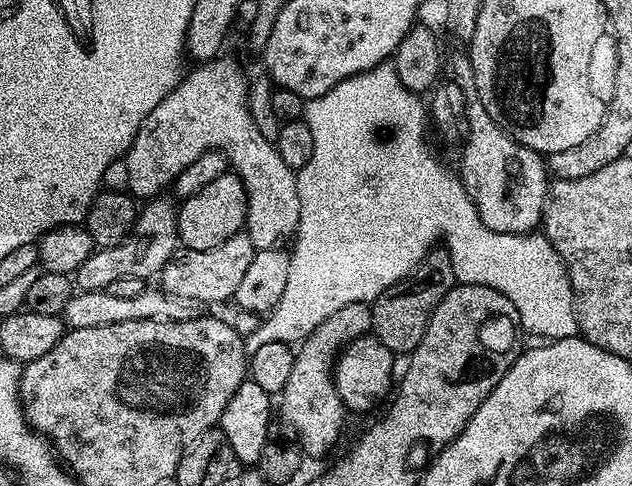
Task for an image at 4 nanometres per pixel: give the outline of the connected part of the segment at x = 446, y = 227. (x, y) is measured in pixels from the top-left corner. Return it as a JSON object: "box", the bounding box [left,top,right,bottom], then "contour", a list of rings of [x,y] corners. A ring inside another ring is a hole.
{"box":[244,62,578,357],"contour":[[[386,62],[375,66],[366,72],[360,72],[358,76],[347,78],[343,82],[335,85],[325,96],[320,96],[308,101],[305,105],[304,121],[311,130],[311,138],[315,141],[315,150],[311,150],[311,162],[303,166],[297,172],[297,189],[299,190],[299,222],[295,239],[292,241],[291,255],[289,257],[289,269],[287,270],[287,287],[283,290],[283,298],[274,306],[273,311],[268,313],[266,324],[261,324],[258,328],[253,328],[248,333],[244,333],[246,357],[255,354],[255,350],[260,350],[267,342],[283,342],[293,346],[302,340],[306,340],[335,310],[343,310],[343,306],[351,306],[351,302],[369,304],[377,300],[391,286],[395,286],[406,276],[412,273],[413,269],[425,259],[425,255],[434,251],[436,240],[442,240],[444,247],[449,254],[449,261],[453,267],[453,279],[459,284],[474,284],[475,286],[491,286],[491,290],[499,290],[503,298],[511,298],[511,306],[521,319],[521,327],[526,333],[533,336],[545,336],[546,341],[562,340],[578,335],[577,314],[573,310],[573,291],[569,275],[565,269],[565,264],[561,261],[561,255],[551,246],[551,242],[544,234],[524,234],[496,233],[495,230],[488,229],[480,220],[479,210],[474,206],[472,199],[465,192],[461,184],[461,177],[456,171],[448,172],[439,161],[433,160],[429,153],[429,148],[425,145],[425,120],[427,124],[427,108],[421,105],[422,97],[407,90],[403,82],[399,82],[399,74],[392,63]]]}

